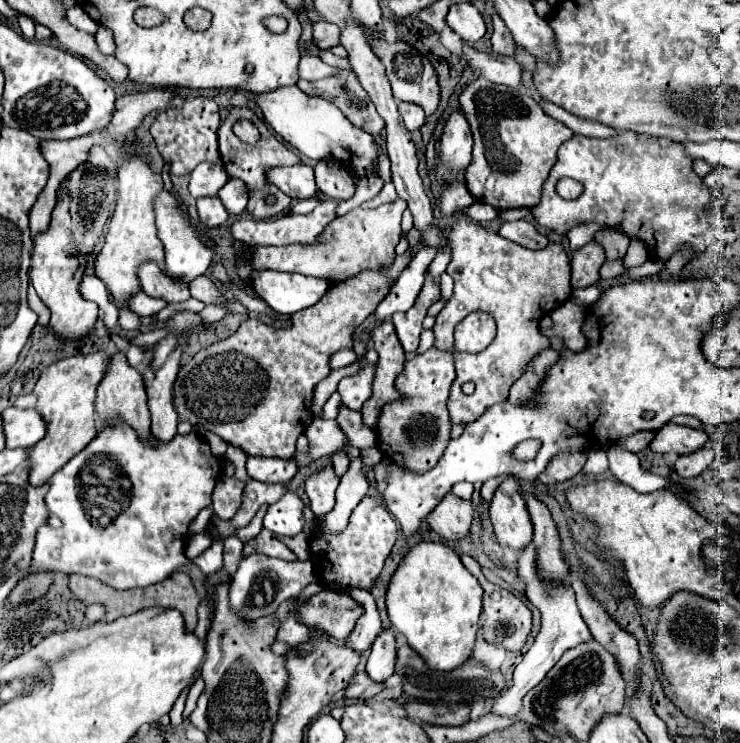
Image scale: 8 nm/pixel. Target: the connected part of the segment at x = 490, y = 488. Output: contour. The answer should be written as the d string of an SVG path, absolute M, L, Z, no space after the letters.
M503 474L495 478L490 478L485 482L485 484L483 484L483 488L481 488L481 496L483 496L483 500L485 500L487 504L491 503L497 486L499 486L499 484L501 484L501 482L503 482L503 480L505 480L508 477L508 474Z

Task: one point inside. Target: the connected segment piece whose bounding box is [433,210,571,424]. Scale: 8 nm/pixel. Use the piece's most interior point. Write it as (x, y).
(518, 286)

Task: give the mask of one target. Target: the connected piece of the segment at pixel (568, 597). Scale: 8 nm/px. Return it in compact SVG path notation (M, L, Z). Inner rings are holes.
M531 542L529 546L525 546L519 552L519 560L517 560L517 574L525 584L525 596L527 600L539 608L541 612L541 632L537 634L533 646L529 648L529 652L523 656L521 664L515 668L513 672L513 684L509 686L509 690L505 690L493 704L493 712L503 714L503 716L513 716L519 708L521 708L521 700L527 694L527 690L531 690L535 684L539 684L545 674L559 662L559 658L563 656L563 652L593 640L585 620L579 614L577 602L575 602L575 592L571 588L571 584L559 584L559 582L551 582L551 580L543 580L539 576L539 568L537 568L537 548Z

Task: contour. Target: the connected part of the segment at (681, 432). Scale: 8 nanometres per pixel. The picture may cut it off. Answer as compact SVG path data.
M667 424L659 432L655 432L649 448L655 454L691 454L699 448L703 448L707 442L705 430L695 430L689 426L679 424Z

